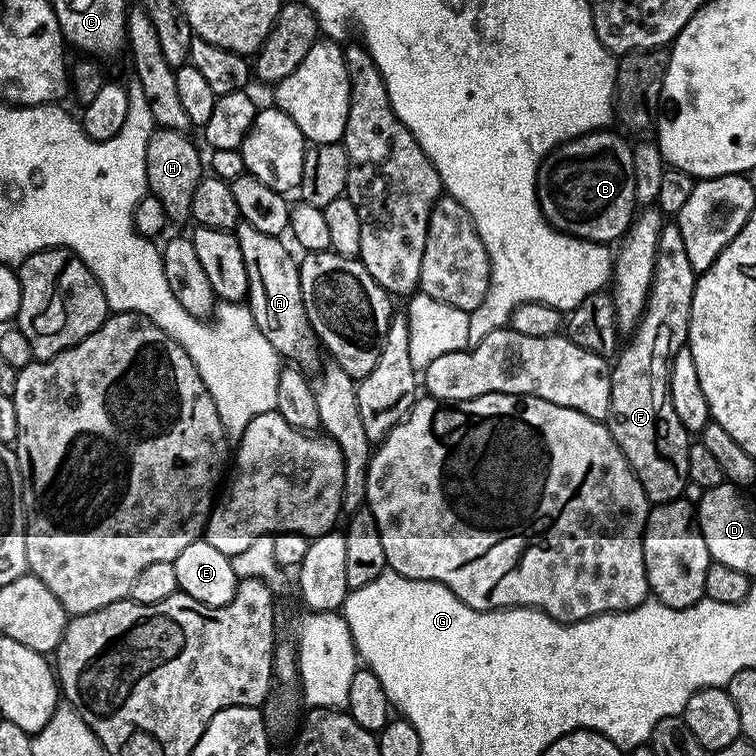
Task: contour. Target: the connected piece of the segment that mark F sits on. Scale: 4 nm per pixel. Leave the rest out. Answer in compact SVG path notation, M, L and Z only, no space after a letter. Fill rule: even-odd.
M665 223L658 238L654 278L644 313L640 315L635 332L631 333L629 340L632 341L629 344L627 341L619 353L620 365L612 368L608 430L653 505L681 499L690 484L690 434L682 422L678 422L678 414L674 414L668 374L676 351L688 342L697 275L694 266L690 266L679 223Z

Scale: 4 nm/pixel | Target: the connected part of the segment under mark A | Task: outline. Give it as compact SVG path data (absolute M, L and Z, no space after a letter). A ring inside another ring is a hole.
M237 224L234 235L242 250L242 258L246 262L246 303L254 314L258 330L266 334L270 346L274 346L276 353L285 361L305 370L312 370L312 367L315 369L321 363L322 352L312 328L308 325L308 315L302 302L297 257L294 258L288 253L287 246L283 244L285 241L281 237L262 234L262 230L254 230L254 226L249 224Z

